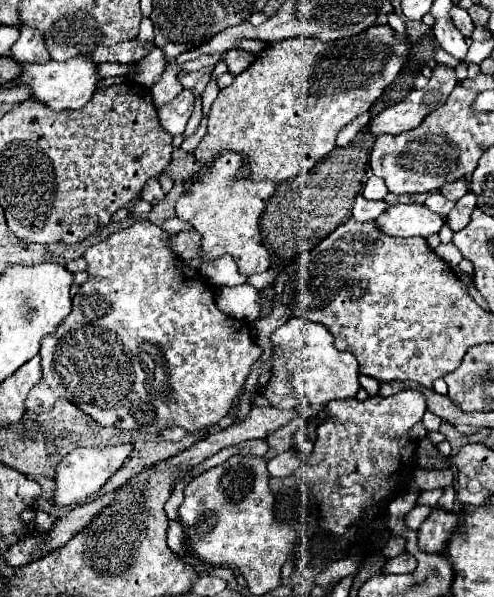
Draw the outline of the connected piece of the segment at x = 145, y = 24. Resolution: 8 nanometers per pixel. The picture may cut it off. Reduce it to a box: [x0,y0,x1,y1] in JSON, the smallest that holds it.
[138,17,154,45]

